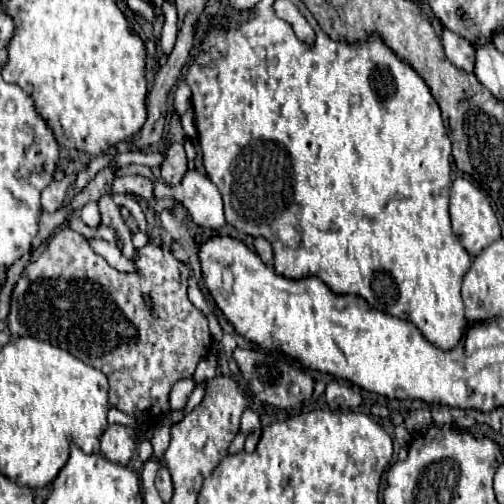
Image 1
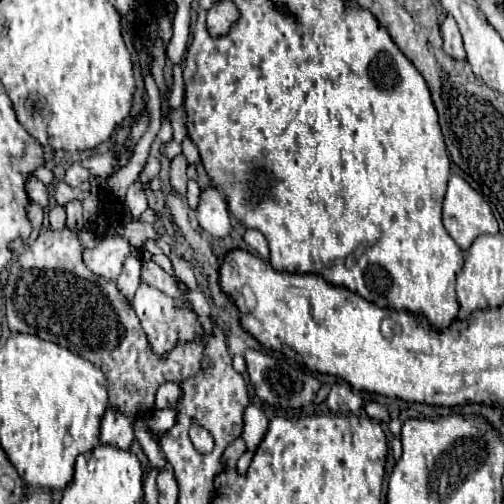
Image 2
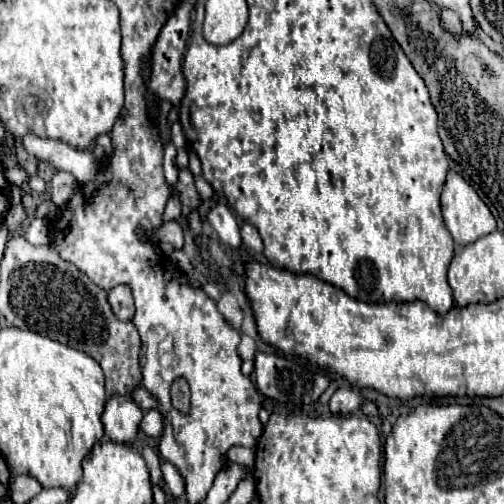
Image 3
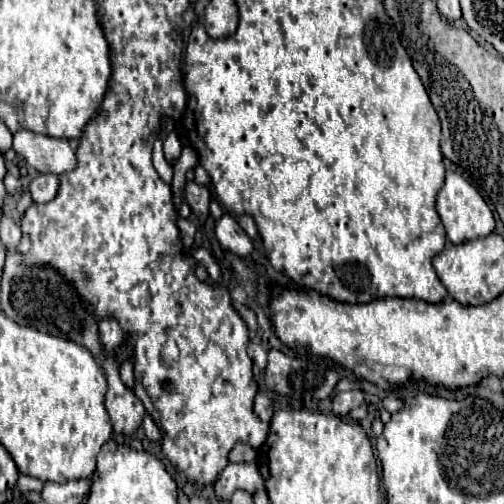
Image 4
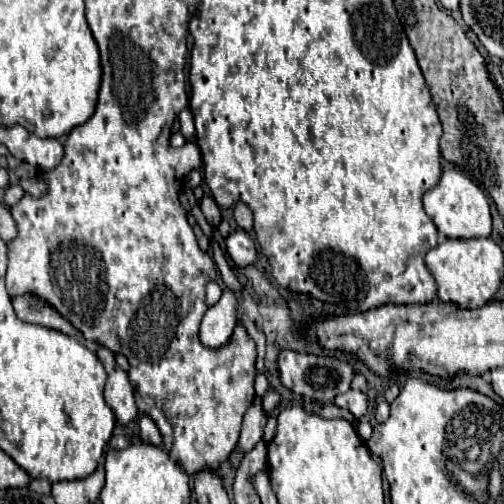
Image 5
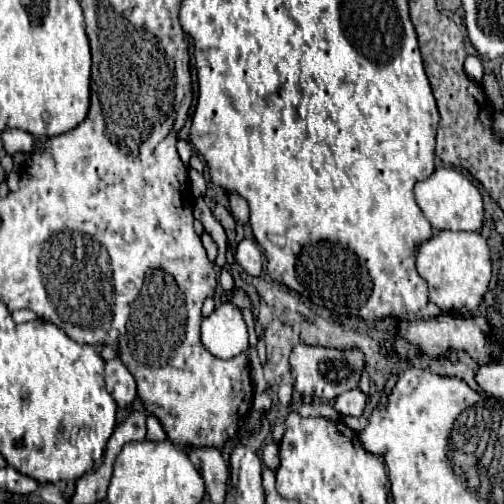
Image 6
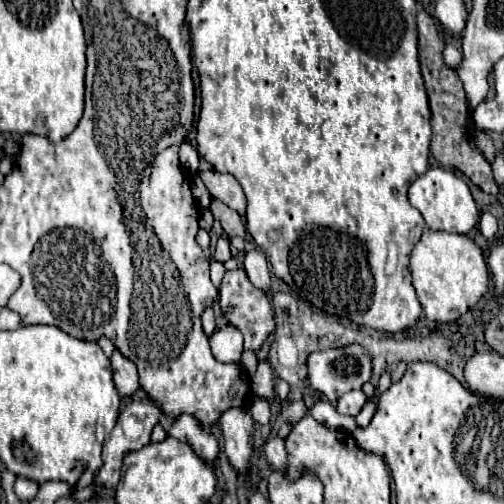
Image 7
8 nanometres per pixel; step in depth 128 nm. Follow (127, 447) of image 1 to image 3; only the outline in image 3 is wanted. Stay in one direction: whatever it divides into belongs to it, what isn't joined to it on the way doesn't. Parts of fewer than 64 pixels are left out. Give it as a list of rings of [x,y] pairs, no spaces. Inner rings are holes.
[[[114,396],[106,402],[104,414],[102,414],[104,434],[112,442],[130,442],[138,434],[142,416],[144,414],[136,402],[132,402],[126,396]]]

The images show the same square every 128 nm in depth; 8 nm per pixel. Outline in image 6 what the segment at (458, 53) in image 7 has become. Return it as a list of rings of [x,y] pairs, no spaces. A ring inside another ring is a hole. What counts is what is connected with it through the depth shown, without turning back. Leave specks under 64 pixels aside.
[[[470,54],[468,58],[466,58],[466,72],[468,72],[468,76],[472,78],[472,80],[476,80],[476,82],[480,82],[482,80],[482,74],[484,74],[484,66],[482,66],[482,60],[476,56],[476,54]]]

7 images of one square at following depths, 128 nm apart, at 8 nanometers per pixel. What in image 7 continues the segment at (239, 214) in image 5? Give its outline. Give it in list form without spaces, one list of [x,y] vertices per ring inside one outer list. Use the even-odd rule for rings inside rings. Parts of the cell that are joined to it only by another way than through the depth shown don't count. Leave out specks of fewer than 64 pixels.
[[[204,168],[204,170],[200,170],[200,178],[206,184],[206,188],[210,190],[212,198],[228,204],[232,210],[236,210],[240,216],[244,216],[246,198],[244,198],[244,192],[242,192],[242,188],[234,176]]]

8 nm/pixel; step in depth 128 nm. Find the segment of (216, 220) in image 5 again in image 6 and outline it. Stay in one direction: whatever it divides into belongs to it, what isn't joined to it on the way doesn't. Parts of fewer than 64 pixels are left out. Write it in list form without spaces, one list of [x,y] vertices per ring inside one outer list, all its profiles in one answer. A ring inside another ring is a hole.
[[[216,204],[216,206],[212,208],[212,214],[214,214],[214,218],[224,226],[224,230],[234,230],[234,228],[236,228],[236,222],[234,222],[234,218],[232,218],[232,214],[228,212],[226,206]]]

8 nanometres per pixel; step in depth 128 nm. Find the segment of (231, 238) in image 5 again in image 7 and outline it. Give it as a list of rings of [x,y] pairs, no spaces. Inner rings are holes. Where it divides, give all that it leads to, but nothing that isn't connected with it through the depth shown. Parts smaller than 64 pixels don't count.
[[[248,250],[244,254],[244,272],[248,274],[250,282],[260,288],[260,290],[268,290],[270,288],[270,268],[268,268],[268,260],[260,250]]]

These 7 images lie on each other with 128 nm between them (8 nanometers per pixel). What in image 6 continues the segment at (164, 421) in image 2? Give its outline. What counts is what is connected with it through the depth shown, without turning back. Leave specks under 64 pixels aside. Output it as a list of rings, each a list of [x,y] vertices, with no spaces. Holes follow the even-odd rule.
[[[154,416],[146,418],[146,438],[152,440],[152,442],[162,442],[166,438],[164,428],[160,426],[160,422]]]

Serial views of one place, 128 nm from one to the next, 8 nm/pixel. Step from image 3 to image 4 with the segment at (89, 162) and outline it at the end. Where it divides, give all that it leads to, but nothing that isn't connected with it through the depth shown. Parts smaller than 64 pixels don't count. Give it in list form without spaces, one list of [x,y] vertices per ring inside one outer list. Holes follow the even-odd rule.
[[[20,130],[14,136],[14,150],[42,174],[64,174],[76,168],[76,152],[64,138],[50,138],[30,130]]]

